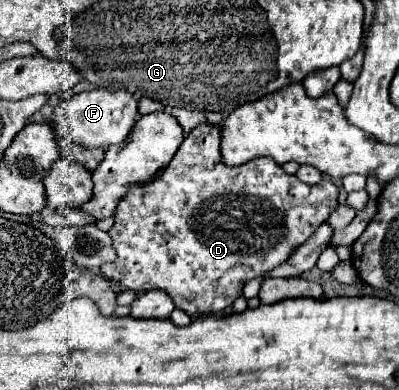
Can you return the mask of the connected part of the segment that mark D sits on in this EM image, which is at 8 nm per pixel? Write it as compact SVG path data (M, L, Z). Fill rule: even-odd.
M203 123L199 127L195 127L183 141L183 145L179 147L177 155L171 159L171 163L161 169L149 183L141 183L141 185L131 185L129 193L119 201L117 209L115 209L115 223L113 227L109 229L109 235L113 239L113 249L117 253L115 261L107 263L101 267L101 273L113 281L113 283L119 283L123 289L129 289L129 291L135 291L135 293L141 293L141 291L149 291L149 289L161 289L165 291L175 307L183 309L185 313L189 313L189 317L201 317L201 315L209 315L209 313L219 313L227 307L233 305L233 301L241 295L241 289L243 285L249 281L249 279L255 279L255 277L267 277L269 269L275 269L277 265L285 265L285 261L289 259L289 253L293 253L293 249L297 249L299 245L303 245L313 233L315 229L329 219L329 215L337 209L339 205L339 189L337 185L323 177L323 181L319 181L317 185L305 185L301 183L295 175L287 175L281 165L277 165L271 157L255 157L253 161L247 161L245 165L239 165L239 167L229 167L221 161L221 149L219 149L219 137L221 137L221 127L217 125L211 125L211 123Z

